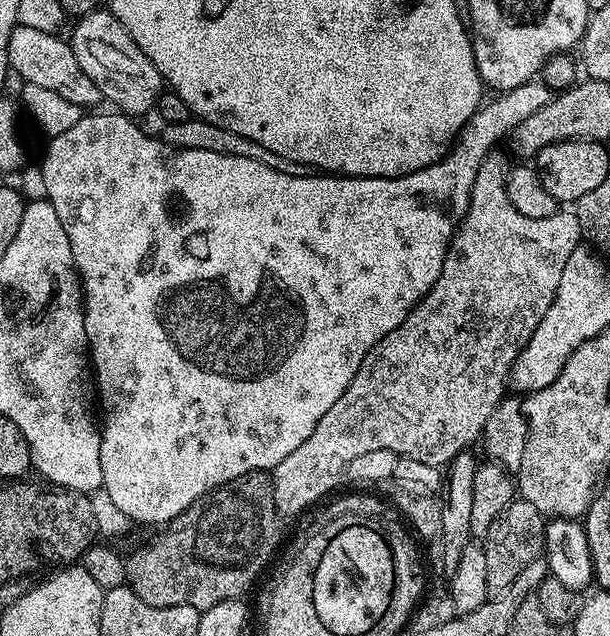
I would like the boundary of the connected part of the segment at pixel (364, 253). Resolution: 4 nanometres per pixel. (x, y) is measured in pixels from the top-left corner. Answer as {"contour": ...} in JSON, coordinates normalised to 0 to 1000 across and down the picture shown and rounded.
{"contour":[[[872,127],[857,131],[838,143],[828,143],[805,153],[811,156],[800,154],[787,167],[785,173],[775,178],[775,184],[769,184],[769,190],[752,204],[743,230],[726,248],[684,272],[670,272],[669,275],[644,278],[643,281],[585,281],[536,272],[507,272],[500,278],[480,278],[474,272],[461,272],[454,266],[441,266],[441,259],[428,259],[428,253],[408,253],[408,247],[375,247],[369,241],[336,241],[336,234],[290,237],[285,231],[277,230],[275,225],[269,225],[266,217],[254,214],[252,219],[251,214],[239,212],[221,195],[226,192],[220,186],[200,178],[182,178],[189,181],[149,181],[156,178],[143,178],[138,179],[133,190],[126,190],[126,197],[120,197],[120,203],[113,203],[98,212],[82,214],[79,225],[84,226],[79,228],[77,239],[70,244],[72,302],[69,300],[69,305],[77,318],[87,322],[87,330],[93,335],[93,343],[100,346],[100,355],[107,360],[107,373],[113,373],[113,392],[120,392],[123,423],[130,429],[130,443],[136,453],[139,530],[143,531],[146,563],[152,579],[152,596],[159,604],[159,634],[166,642],[167,767],[179,775],[180,786],[192,794],[192,799],[198,800],[200,807],[205,807],[205,813],[223,824],[228,821],[272,825],[280,818],[289,816],[298,803],[310,800],[310,794],[316,794],[323,786],[331,785],[334,778],[343,777],[343,774],[354,772],[362,763],[369,763],[397,747],[410,747],[413,741],[443,742],[461,725],[467,725],[467,719],[474,719],[474,712],[480,712],[480,706],[489,706],[503,692],[507,681],[513,681],[513,675],[520,675],[520,662],[526,662],[526,656],[533,656],[533,649],[539,649],[539,643],[546,643],[546,637],[552,637],[552,624],[559,624],[559,618],[566,618],[566,612],[572,612],[572,599],[579,599],[585,580],[592,580],[592,568],[598,568],[605,549],[611,549],[611,542],[618,542],[618,536],[625,536],[625,530],[644,524],[644,517],[651,517],[657,511],[657,505],[664,505],[667,494],[693,472],[700,456],[716,442],[716,436],[723,436],[723,423],[733,403],[733,387],[739,382],[739,374],[746,371],[746,360],[754,349],[756,340],[764,333],[766,319],[772,314],[775,285],[782,278],[789,259],[807,239],[810,231],[805,230],[823,212],[826,217],[843,206],[844,201],[851,200],[854,190],[861,190],[861,184],[869,184],[874,178],[880,178],[880,171],[887,171],[887,165],[893,165],[905,153],[905,138],[898,137],[895,131]]]}

